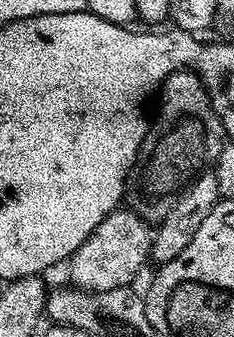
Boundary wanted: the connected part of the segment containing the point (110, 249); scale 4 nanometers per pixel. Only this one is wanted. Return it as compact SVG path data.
M116 210L95 227L93 234L72 254L70 283L84 292L104 292L134 285L135 275L151 255L152 229L132 210Z

